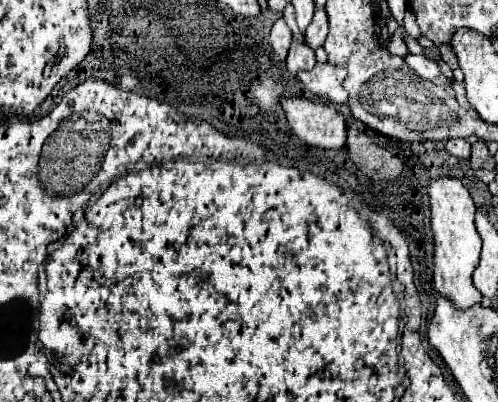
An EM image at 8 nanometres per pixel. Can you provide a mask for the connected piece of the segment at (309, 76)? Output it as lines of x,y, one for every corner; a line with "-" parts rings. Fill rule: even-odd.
315,64
309,72
299,72
299,80
305,90
313,92
313,96
325,104
343,104
347,100
347,92
343,88
343,80
347,76
345,68
335,68
331,64

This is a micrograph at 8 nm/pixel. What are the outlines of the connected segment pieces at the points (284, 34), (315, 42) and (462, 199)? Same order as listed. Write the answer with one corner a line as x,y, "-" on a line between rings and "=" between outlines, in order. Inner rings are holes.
279,18
279,20
273,24
269,42
271,42
275,54
279,56
279,60
285,60
285,58
287,58
287,52
289,52
289,46
291,46
291,32
289,32
285,20
=
317,8
315,10
315,16
313,16
311,24
309,24
309,28
305,30
305,42
313,50
317,50
323,44
327,32
329,32
329,28
327,28
327,14
325,14
323,8
=
439,176
429,180
429,204
431,204
431,232
433,232
433,286
437,292
449,296
457,308
469,308
475,302
481,302
481,294
471,282
471,274
479,264
481,238
475,230
473,216
475,204
461,184
459,178

